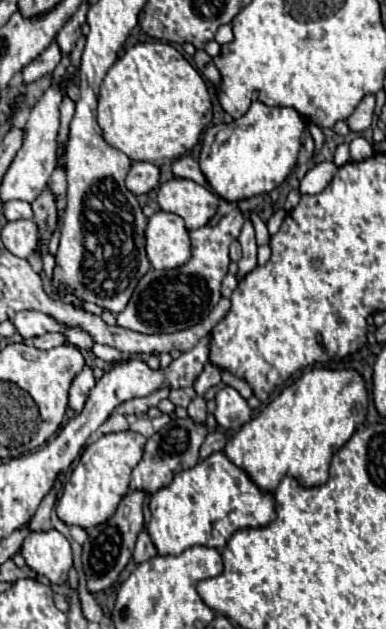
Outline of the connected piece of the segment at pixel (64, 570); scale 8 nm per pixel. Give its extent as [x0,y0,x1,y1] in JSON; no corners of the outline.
[21,530,73,586]

